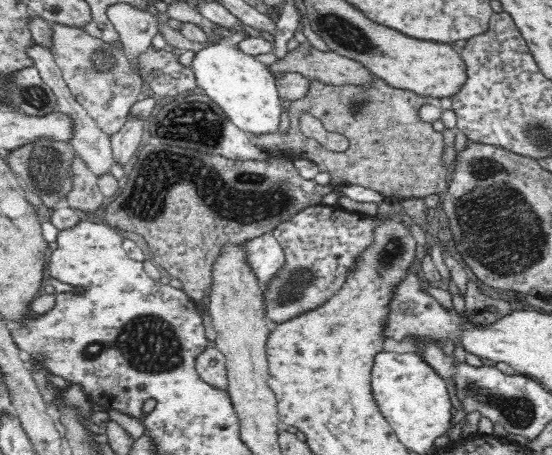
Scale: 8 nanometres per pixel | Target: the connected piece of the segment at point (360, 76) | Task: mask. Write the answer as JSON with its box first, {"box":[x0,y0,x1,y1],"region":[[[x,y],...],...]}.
{"box":[265,41,372,86],"region":[[[310,41],[300,42],[294,50],[287,50],[282,58],[278,58],[274,64],[265,66],[268,72],[272,74],[282,74],[282,72],[296,72],[307,78],[310,82],[318,82],[325,85],[341,86],[343,84],[364,84],[369,80],[372,74],[357,60],[338,54],[336,51],[328,50],[324,52],[318,50]]]}

